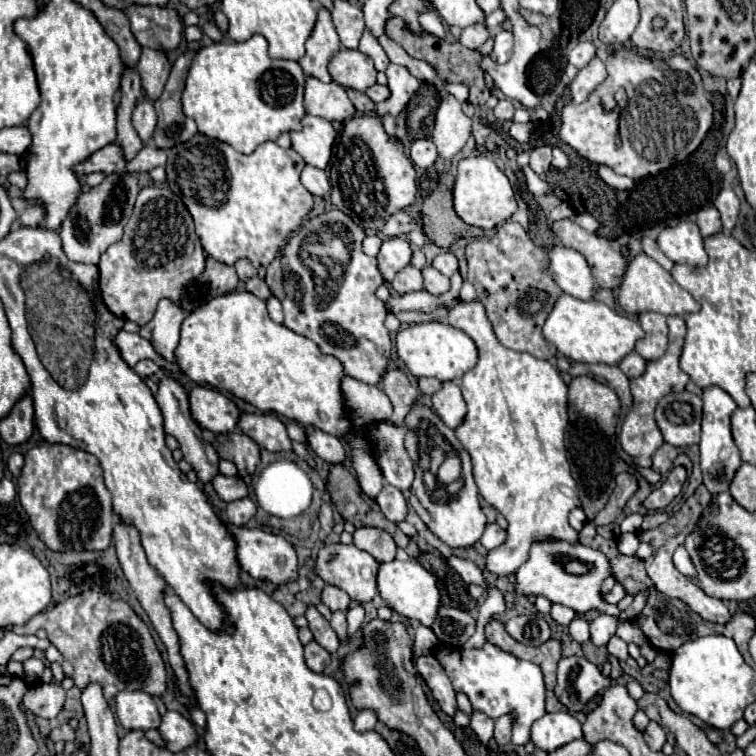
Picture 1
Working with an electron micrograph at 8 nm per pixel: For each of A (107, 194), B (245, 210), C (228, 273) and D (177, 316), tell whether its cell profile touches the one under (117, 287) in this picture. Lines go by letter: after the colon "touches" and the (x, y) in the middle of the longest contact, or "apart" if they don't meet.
A: touches (123, 228)
B: touches (191, 217)
C: touches (192, 280)
D: touches (157, 308)

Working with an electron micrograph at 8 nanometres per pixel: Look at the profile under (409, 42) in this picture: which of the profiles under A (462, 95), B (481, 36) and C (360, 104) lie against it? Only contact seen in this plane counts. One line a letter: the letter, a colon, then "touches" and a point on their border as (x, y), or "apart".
A: touches (457, 83)
B: touches (467, 47)
C: apart

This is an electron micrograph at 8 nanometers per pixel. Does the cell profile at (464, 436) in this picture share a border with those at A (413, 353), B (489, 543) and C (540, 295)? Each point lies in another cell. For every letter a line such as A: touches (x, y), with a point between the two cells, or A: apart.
A: touches (471, 339)
B: touches (502, 543)
C: touches (503, 344)

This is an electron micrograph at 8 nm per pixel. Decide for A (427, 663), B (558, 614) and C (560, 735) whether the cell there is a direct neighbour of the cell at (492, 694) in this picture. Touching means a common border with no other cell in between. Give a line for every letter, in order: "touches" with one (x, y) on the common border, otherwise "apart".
A: touches (445, 672)
B: apart
C: touches (533, 723)

